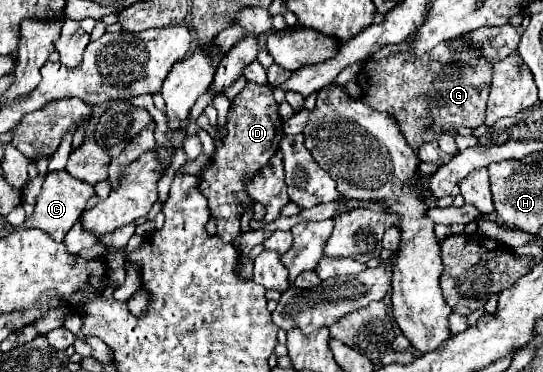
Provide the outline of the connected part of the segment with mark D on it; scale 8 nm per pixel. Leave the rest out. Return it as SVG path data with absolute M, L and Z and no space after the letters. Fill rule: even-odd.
M246 83L242 93L234 99L234 109L228 113L226 135L222 139L224 147L216 149L214 163L200 175L200 193L208 199L210 213L216 217L218 237L222 241L232 243L240 235L240 213L246 213L252 203L248 193L244 193L244 181L268 165L282 137L282 121L272 91L266 85L260 87L256 83Z

